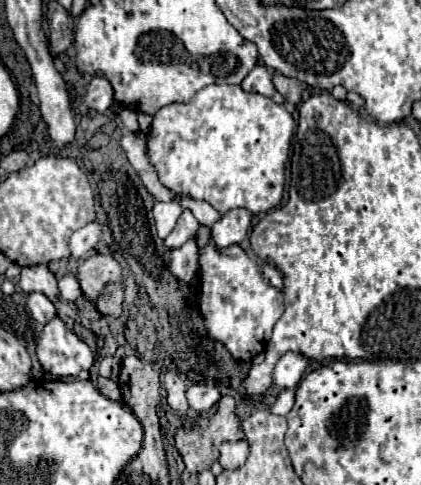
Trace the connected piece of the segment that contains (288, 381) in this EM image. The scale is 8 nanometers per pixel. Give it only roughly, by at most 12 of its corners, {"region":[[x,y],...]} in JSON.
{"region":[[285,353],[273,369],[273,385],[297,387],[307,361]]}

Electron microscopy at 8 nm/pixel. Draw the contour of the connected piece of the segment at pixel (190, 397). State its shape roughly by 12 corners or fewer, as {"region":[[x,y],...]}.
{"region":[[191,385],[185,393],[193,411],[209,411],[221,397],[215,385]]}

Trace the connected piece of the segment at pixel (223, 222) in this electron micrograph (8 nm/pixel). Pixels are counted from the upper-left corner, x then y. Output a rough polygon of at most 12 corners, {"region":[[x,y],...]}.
{"region":[[229,209],[211,225],[217,247],[241,243],[253,215]]}

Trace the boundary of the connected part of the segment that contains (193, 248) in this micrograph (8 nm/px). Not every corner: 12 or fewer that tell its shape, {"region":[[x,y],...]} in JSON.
{"region":[[195,239],[171,249],[169,269],[185,283],[197,273]]}

